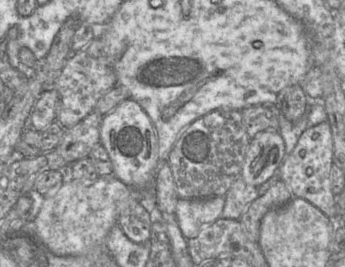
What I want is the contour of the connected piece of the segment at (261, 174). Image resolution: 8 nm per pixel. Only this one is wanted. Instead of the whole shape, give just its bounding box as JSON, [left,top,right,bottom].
[240,130,285,188]

